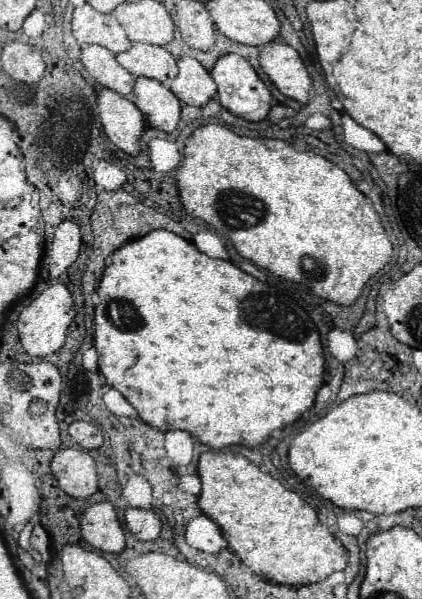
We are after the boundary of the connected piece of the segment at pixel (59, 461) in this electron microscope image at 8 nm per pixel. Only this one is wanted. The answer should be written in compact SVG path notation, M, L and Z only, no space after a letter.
M61 448L53 458L53 474L61 488L73 498L89 498L99 488L95 460L87 450Z

